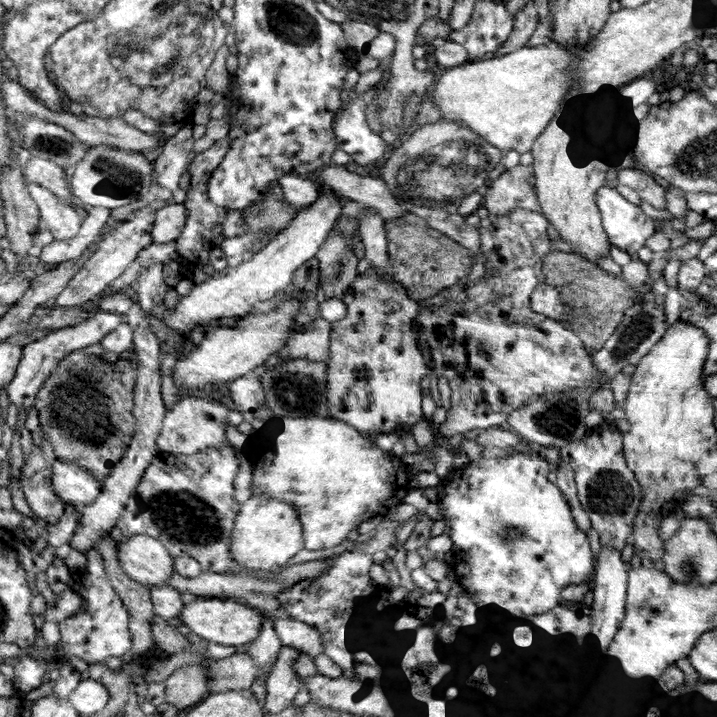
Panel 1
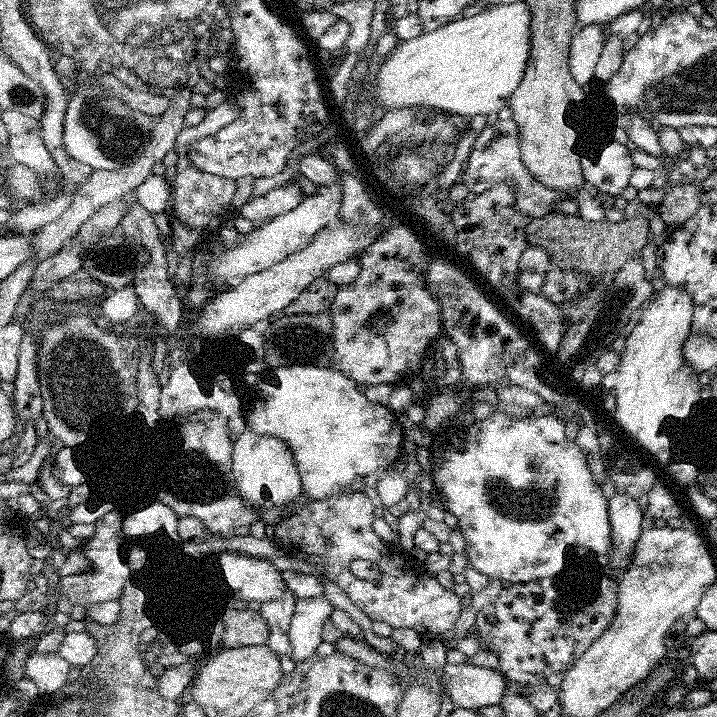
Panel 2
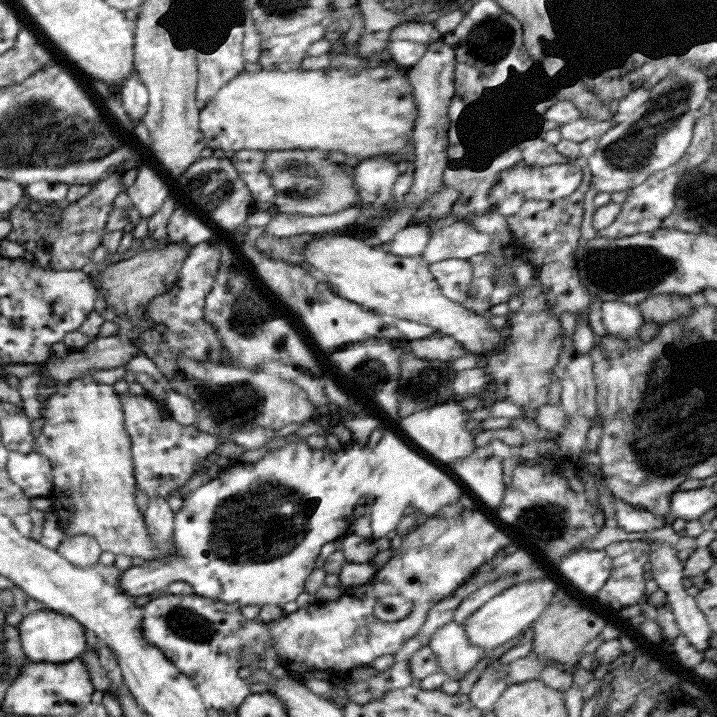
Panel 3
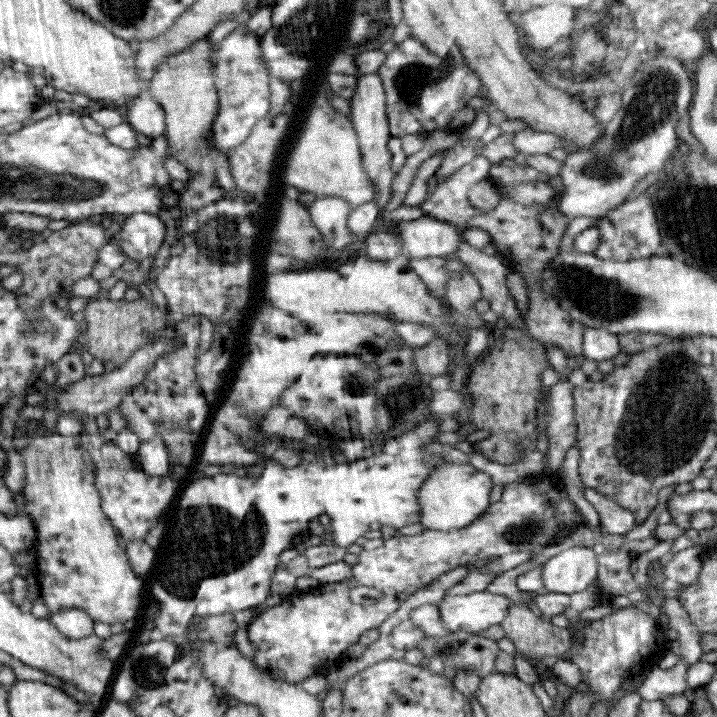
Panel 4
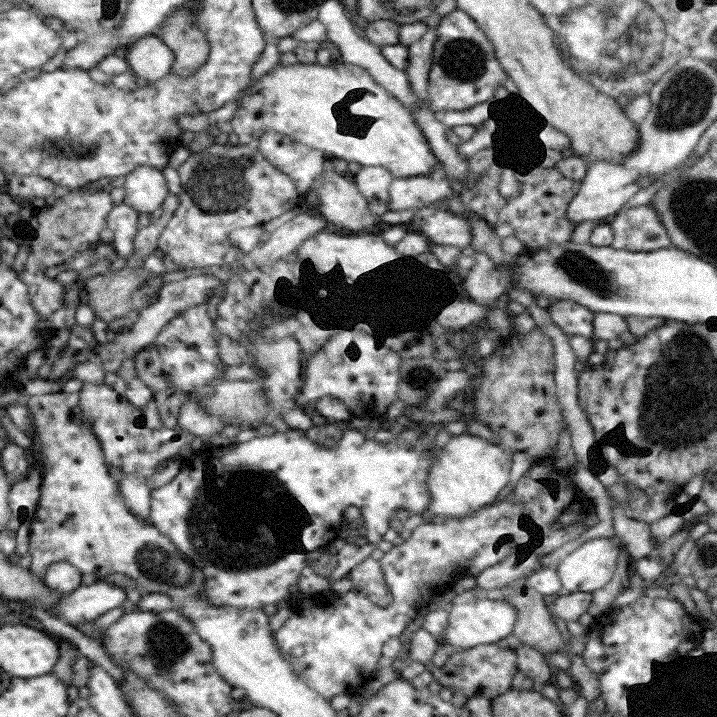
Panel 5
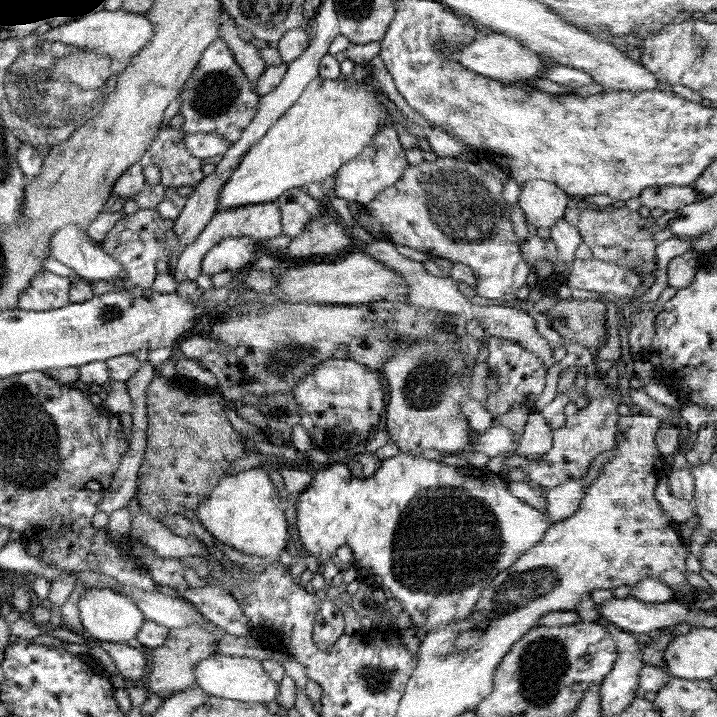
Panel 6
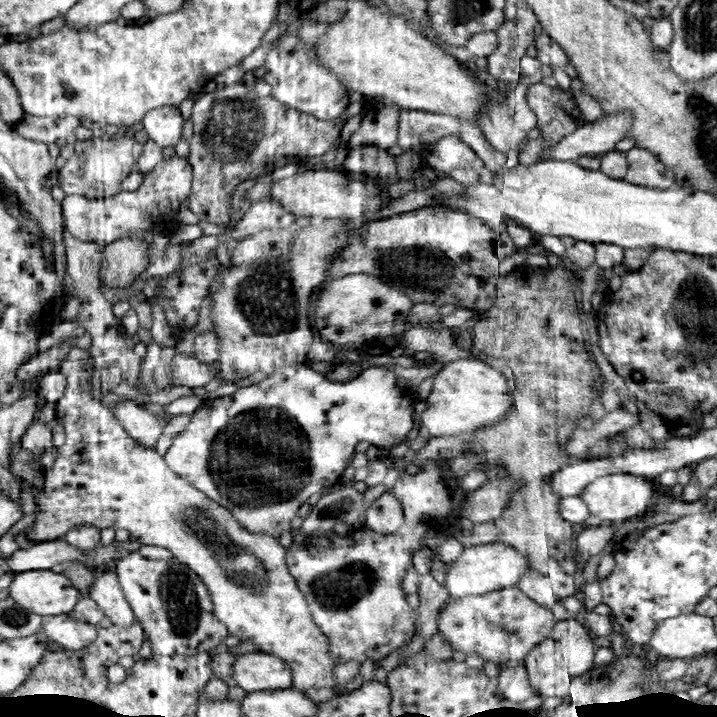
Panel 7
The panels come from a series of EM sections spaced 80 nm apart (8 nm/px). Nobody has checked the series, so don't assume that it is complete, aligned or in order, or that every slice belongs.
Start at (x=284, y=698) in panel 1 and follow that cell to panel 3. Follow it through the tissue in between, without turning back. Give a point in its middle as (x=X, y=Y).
(x=457, y=659)

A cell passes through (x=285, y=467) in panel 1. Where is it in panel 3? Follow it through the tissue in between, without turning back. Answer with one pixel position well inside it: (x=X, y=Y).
(x=252, y=536)

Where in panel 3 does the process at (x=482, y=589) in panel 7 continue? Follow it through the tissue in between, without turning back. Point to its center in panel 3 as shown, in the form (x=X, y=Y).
(x=514, y=611)

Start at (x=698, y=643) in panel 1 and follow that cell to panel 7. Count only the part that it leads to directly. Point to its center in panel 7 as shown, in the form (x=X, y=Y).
(x=43, y=592)

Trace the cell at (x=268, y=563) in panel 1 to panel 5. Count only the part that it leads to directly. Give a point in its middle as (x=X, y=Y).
(x=470, y=474)

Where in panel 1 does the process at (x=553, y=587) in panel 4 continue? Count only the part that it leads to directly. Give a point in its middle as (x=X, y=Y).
(x=145, y=560)

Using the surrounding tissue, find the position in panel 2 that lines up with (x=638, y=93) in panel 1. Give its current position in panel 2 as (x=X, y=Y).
(x=624, y=29)

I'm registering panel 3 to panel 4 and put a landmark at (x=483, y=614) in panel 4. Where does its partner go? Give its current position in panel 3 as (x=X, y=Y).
(x=505, y=622)

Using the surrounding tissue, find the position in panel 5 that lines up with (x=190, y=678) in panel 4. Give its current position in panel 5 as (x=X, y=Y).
(x=211, y=672)

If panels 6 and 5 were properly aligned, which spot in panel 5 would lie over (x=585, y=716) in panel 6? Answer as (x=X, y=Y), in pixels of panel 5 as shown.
(x=130, y=707)

